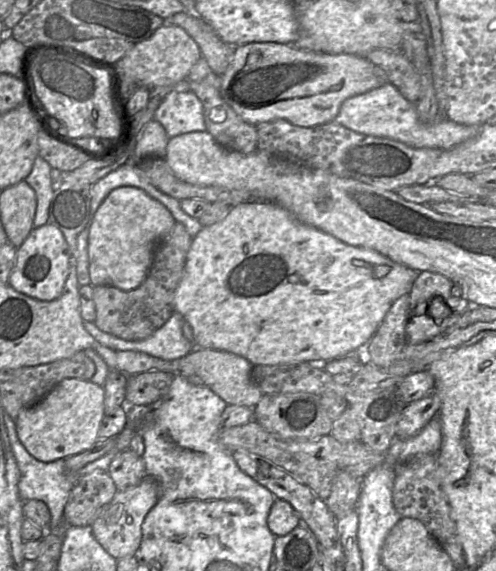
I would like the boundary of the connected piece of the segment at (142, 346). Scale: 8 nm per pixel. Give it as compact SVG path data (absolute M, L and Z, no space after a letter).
M174 312L171 318L144 340L129 341L100 330L94 323L84 321L85 330L102 345L118 351L138 351L164 360L176 360L193 350L194 342L183 332L185 320Z

